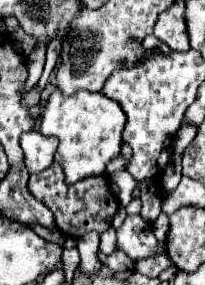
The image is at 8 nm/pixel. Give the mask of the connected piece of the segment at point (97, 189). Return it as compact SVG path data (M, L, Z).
M53 162L47 170L33 174L29 178L29 190L53 210L57 228L65 236L71 236L75 240L79 240L87 232L103 234L105 230L109 230L113 226L113 216L119 208L117 196L109 190L109 184L103 176L91 176L91 178L85 178L85 180L69 186L69 184L65 184L63 168L57 162Z

